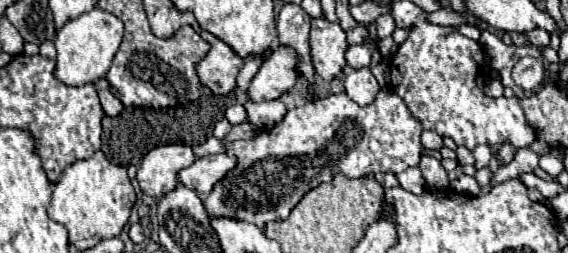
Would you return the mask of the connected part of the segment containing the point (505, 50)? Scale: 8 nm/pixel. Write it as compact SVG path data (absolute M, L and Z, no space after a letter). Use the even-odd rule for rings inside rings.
M481 27L481 29L483 29L483 35L481 35L481 39L479 39L479 45L485 49L487 57L491 59L491 65L499 71L501 83L503 83L505 87L510 87L517 97L519 97L519 91L521 91L521 89L515 85L511 72L513 65L515 65L521 57L525 57L525 55L539 57L539 59L543 59L544 66L548 70L549 62L543 58L543 53L541 53L539 47L534 47L533 45L521 45L521 47L517 47L517 45L505 45L499 37L495 37L493 33L489 33L487 27Z

